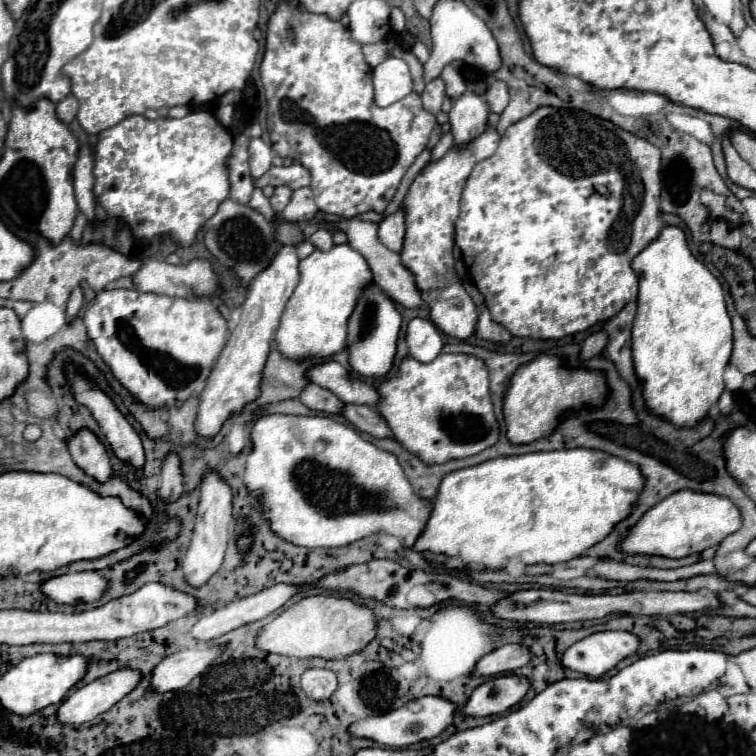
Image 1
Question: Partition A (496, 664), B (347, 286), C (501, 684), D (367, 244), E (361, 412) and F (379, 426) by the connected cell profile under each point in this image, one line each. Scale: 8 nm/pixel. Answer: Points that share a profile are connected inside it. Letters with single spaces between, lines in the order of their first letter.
A
B
C
D
E F

